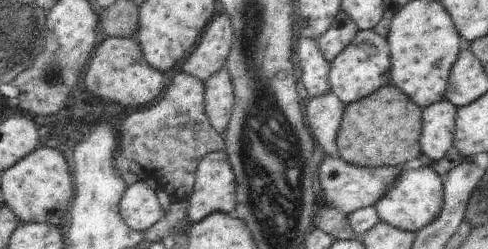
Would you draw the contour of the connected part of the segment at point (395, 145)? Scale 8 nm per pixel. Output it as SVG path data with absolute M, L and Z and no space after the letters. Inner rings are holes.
M393 84L384 85L370 96L350 103L344 111L335 141L340 158L361 168L400 168L422 155L420 136L423 108Z

